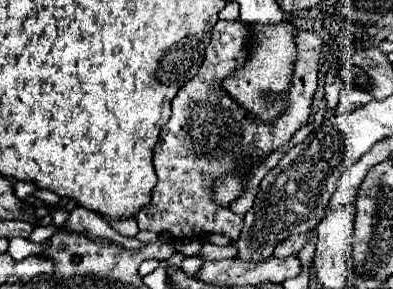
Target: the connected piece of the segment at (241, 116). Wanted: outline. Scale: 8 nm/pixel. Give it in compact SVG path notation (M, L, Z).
M218 20L218 24L214 26L204 62L198 74L178 90L172 116L162 128L158 144L154 148L154 168L158 174L158 184L152 190L150 204L140 208L140 212L136 212L134 216L140 230L168 234L174 240L192 240L212 232L220 232L236 240L244 228L244 216L234 214L228 206L220 206L214 202L216 180L240 172L242 166L244 174L250 176L252 170L262 166L274 150L288 144L298 128L308 124L308 118L312 114L312 98L316 92L318 58L324 46L322 38L302 28L294 30L296 64L292 70L294 74L290 80L290 88L286 92L288 106L270 124L248 112L222 88L222 82L248 62L250 44L252 28L240 20Z

